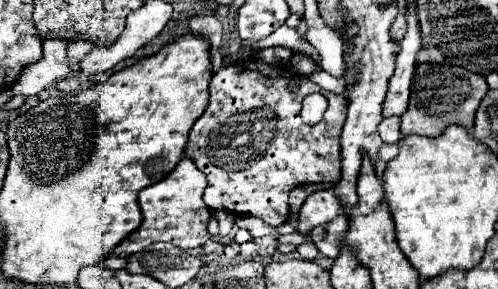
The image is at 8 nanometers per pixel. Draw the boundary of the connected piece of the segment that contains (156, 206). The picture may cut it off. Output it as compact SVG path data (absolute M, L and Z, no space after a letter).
M182 156L182 160L176 164L176 168L160 180L158 184L152 184L144 188L138 194L138 204L142 210L142 224L136 232L128 234L116 248L116 256L130 256L134 252L140 252L148 248L154 242L172 242L174 246L182 250L192 250L198 246L204 246L210 238L206 230L206 222L210 220L210 208L204 204L202 194L206 188L206 176L188 160L188 156Z

